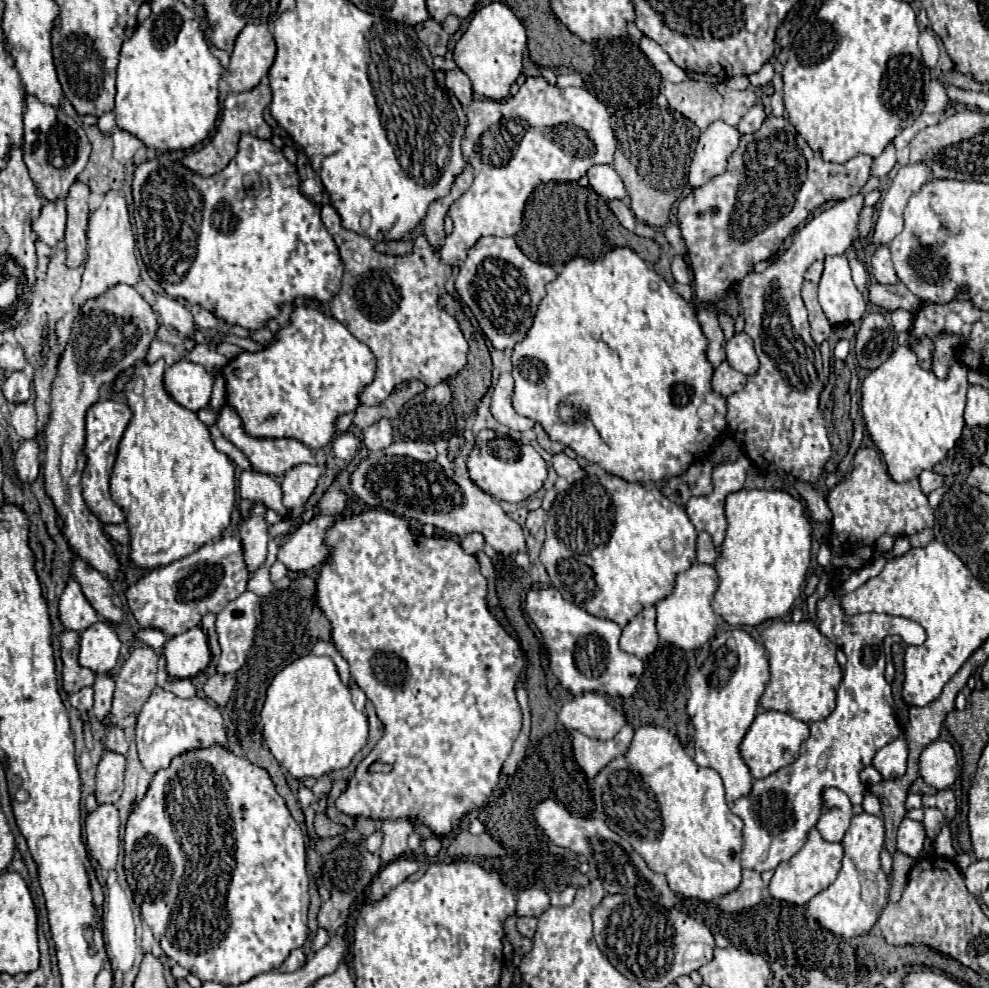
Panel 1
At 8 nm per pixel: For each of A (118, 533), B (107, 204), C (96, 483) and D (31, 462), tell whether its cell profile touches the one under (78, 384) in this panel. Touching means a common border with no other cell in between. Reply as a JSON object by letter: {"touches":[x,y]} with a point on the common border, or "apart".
{"A":{"touches":[107,534]},"B":{"touches":[107,291]},"C":{"touches":[84,467]},"D":{"touches":[41,462]}}

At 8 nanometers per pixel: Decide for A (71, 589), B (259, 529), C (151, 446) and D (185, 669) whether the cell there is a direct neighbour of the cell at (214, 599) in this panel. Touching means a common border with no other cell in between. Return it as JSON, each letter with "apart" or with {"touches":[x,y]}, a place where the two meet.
{"A":"apart","B":{"touches":[242,554]},"C":{"touches":[187,554]},"D":{"touches":[184,631]}}

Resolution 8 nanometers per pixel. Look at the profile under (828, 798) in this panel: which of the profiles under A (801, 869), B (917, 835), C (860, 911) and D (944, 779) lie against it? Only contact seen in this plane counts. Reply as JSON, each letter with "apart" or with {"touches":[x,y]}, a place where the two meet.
{"A":{"touches":[823,837]},"B":"apart","C":{"touches":[847,829]},"D":"apart"}

